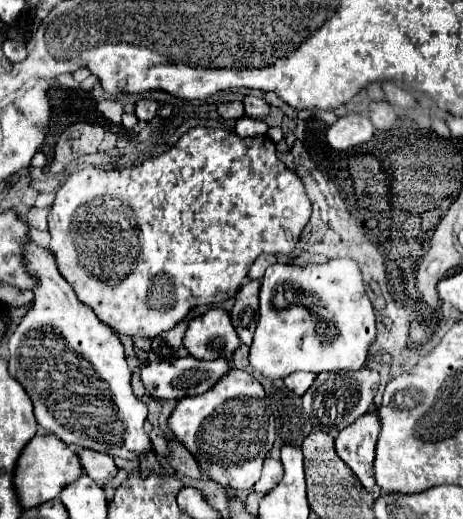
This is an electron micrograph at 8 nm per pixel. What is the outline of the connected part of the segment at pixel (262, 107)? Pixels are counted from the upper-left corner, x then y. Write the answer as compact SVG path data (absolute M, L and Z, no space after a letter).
M247 95L247 97L243 99L243 105L245 105L245 115L247 115L247 117L261 119L261 117L269 115L269 105L267 105L261 97Z

